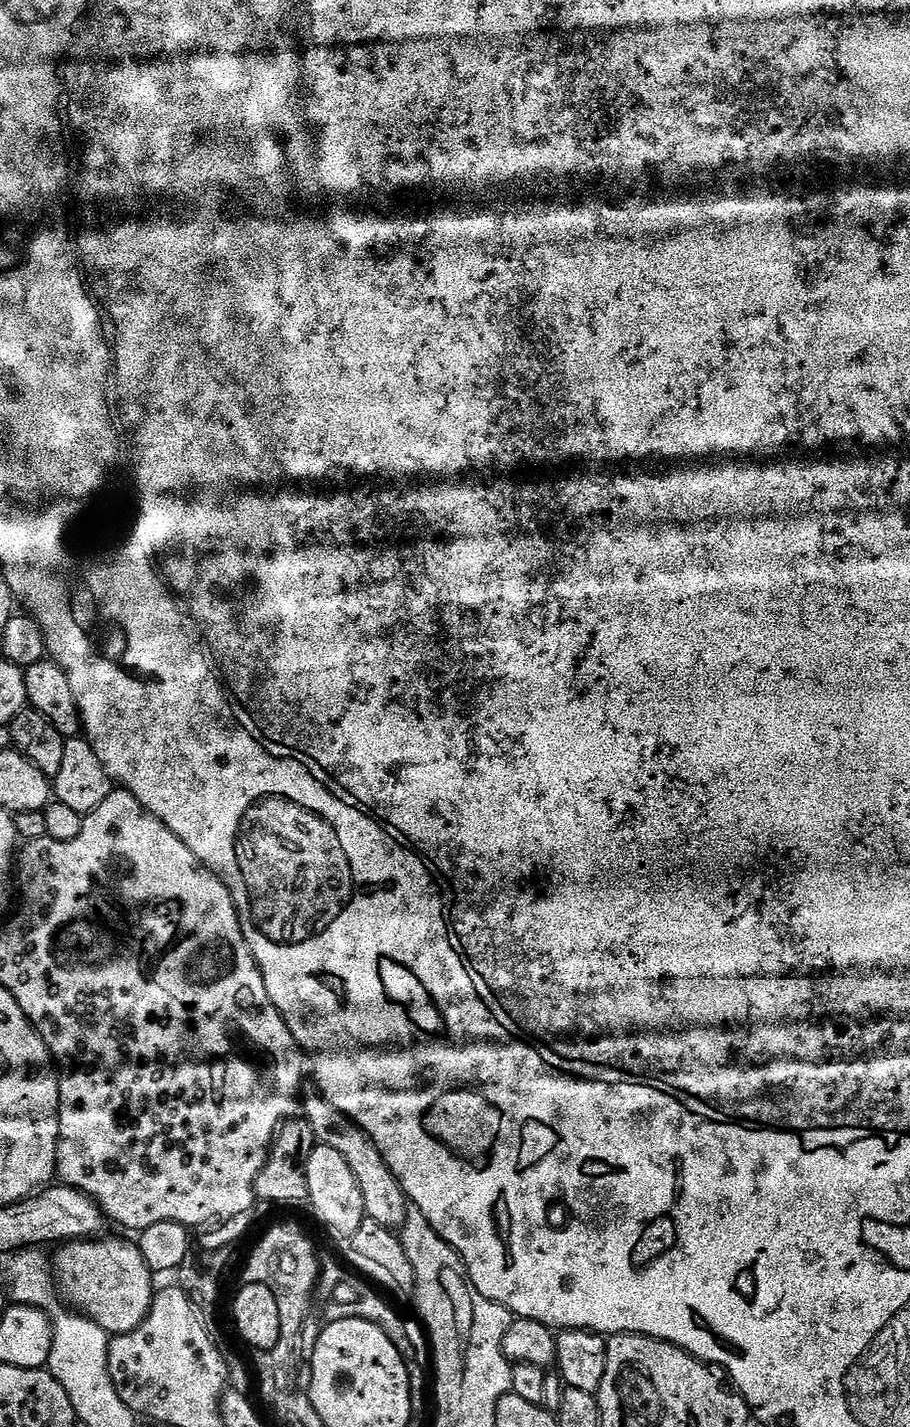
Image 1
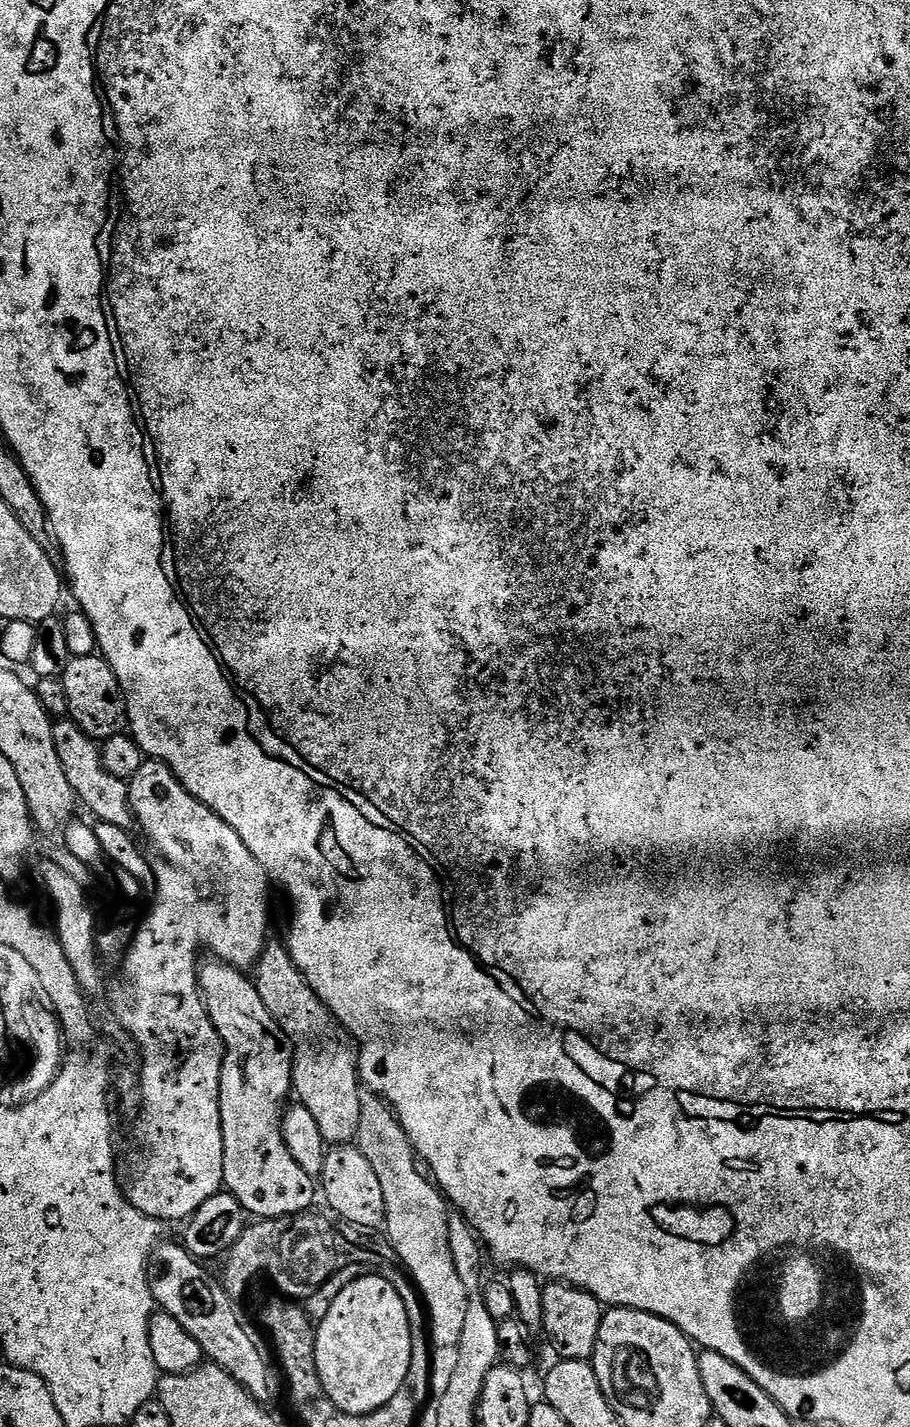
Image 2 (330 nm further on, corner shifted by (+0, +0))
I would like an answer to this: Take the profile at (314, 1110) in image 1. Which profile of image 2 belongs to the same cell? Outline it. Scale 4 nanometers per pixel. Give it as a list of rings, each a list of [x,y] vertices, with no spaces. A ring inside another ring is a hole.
[[[269,943],[265,947],[254,969],[254,983],[258,994],[262,994],[262,1002],[266,1002],[266,1010],[282,1026],[296,1051],[292,1083],[295,1095],[300,1095],[299,1103],[314,1114],[314,1122],[318,1122],[318,1130],[322,1130],[322,1138],[329,1145],[352,1144],[360,1135],[362,1118],[360,1053],[356,1040],[321,1002],[310,982],[294,966],[283,943]]]

